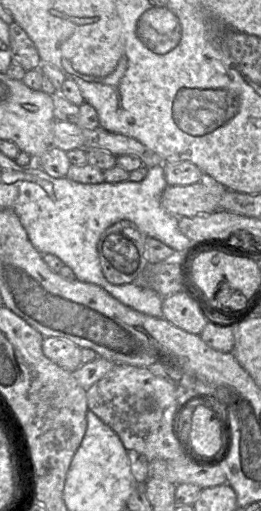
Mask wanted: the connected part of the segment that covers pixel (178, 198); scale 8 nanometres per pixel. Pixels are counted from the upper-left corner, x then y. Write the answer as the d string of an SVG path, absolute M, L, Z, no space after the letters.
M204 177L185 186L167 186L161 196L162 207L177 217L193 217L220 209L220 200L226 189L221 183Z

